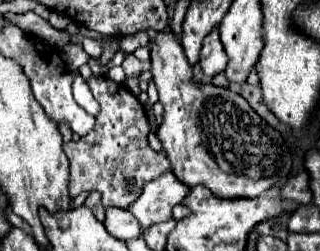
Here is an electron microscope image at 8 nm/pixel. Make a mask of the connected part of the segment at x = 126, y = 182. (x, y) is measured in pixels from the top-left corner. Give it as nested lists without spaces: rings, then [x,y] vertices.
[[[91,77],[87,83],[101,111],[95,127],[85,137],[63,145],[63,151],[71,163],[69,193],[71,197],[77,197],[81,191],[99,191],[103,195],[103,207],[125,209],[141,195],[145,183],[169,171],[171,165],[163,153],[149,147],[147,135],[151,125],[145,107],[123,83],[115,83],[107,77]]]

